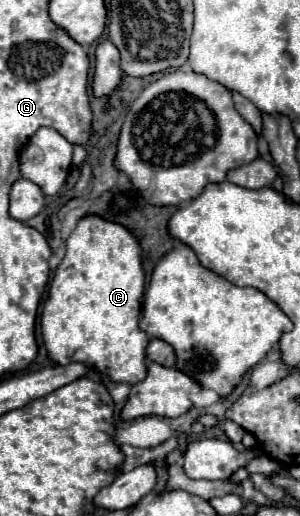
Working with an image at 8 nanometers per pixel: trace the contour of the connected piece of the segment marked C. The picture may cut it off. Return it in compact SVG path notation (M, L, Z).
M86 216L78 222L68 236L66 254L54 272L48 298L40 316L42 340L48 350L48 358L66 366L80 362L96 372L108 376L112 382L136 384L146 378L146 344L148 336L138 328L138 316L144 296L144 272L140 262L140 246L136 238L120 224L108 222L98 216Z

